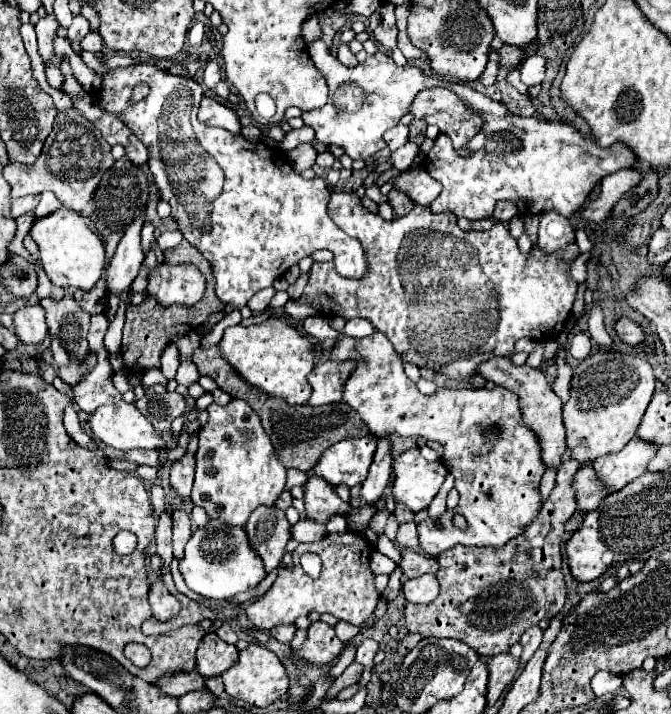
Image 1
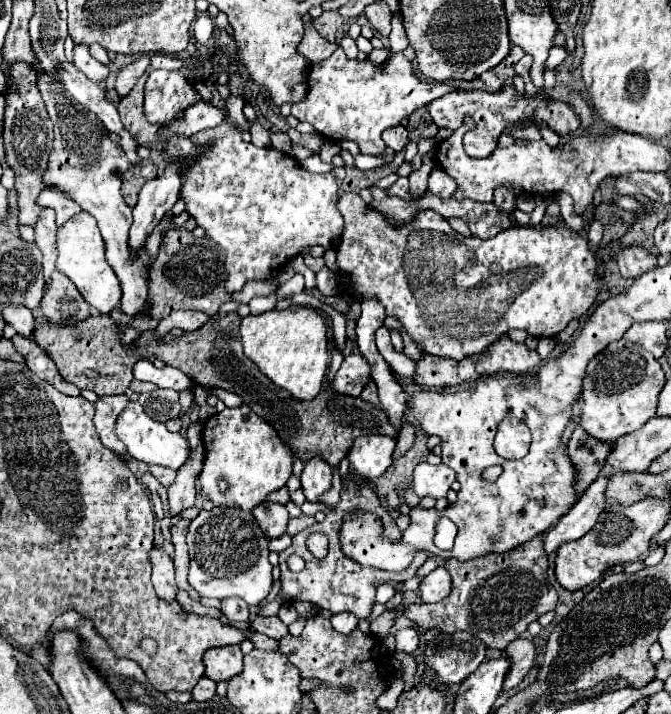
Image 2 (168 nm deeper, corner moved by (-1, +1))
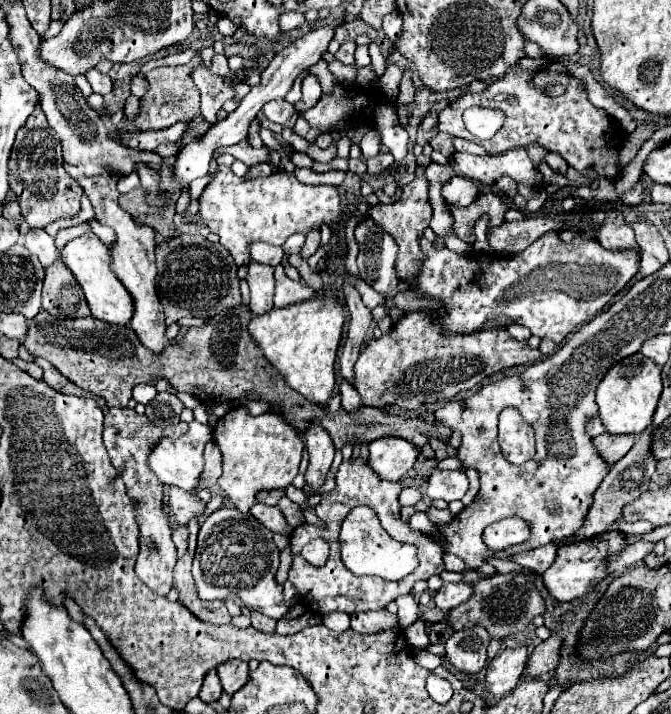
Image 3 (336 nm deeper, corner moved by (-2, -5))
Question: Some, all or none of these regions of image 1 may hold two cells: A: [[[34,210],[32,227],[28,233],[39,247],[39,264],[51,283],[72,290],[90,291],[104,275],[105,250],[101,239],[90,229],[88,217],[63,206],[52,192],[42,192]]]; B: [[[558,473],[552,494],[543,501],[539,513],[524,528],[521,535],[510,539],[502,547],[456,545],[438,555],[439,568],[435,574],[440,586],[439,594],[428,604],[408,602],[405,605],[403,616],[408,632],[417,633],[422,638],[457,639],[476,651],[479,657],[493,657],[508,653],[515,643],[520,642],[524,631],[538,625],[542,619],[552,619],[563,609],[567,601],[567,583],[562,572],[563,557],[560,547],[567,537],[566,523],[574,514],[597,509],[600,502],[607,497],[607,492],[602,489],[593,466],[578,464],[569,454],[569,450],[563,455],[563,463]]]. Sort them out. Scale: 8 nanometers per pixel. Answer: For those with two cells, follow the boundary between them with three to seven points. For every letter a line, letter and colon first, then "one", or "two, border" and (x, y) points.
A: two, border (62, 206), (48, 213), (35, 218)
B: two, border (581, 466), (572, 475), (570, 484), (578, 512)

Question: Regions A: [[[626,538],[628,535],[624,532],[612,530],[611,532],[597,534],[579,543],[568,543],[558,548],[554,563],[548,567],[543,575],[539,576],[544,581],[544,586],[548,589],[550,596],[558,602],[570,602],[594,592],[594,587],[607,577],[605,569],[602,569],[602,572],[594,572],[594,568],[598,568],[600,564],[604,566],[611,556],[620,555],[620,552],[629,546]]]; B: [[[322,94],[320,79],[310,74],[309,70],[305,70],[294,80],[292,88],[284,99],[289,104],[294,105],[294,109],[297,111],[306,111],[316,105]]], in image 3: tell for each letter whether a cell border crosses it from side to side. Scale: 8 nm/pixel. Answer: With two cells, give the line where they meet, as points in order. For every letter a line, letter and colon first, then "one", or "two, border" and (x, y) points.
A: one
B: two, border (309, 74), (300, 83), (301, 94), (294, 105)

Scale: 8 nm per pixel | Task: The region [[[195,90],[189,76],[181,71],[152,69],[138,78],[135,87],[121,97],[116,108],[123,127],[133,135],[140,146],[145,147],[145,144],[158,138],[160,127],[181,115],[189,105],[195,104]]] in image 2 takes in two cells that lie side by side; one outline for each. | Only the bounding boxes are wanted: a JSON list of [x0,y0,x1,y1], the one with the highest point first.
[[144,70,195,127],[116,70,160,146]]

